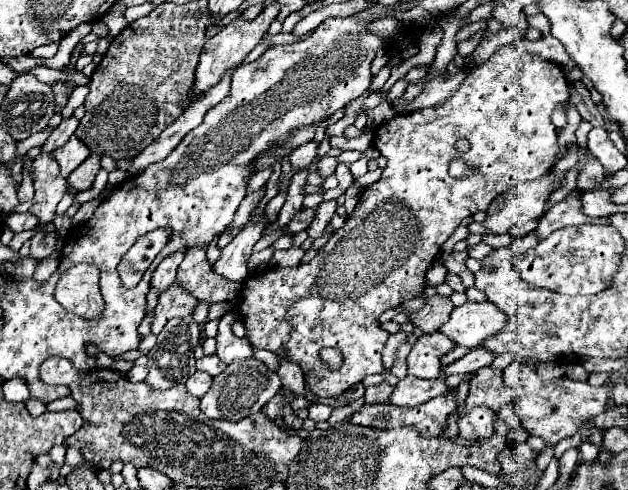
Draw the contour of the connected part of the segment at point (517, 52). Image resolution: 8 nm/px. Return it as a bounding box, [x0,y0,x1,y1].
[237,42,569,396]

